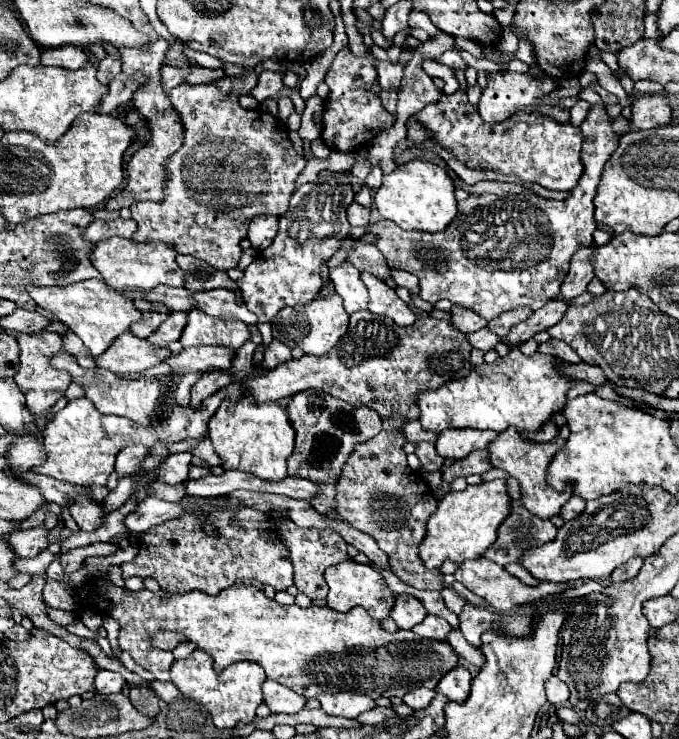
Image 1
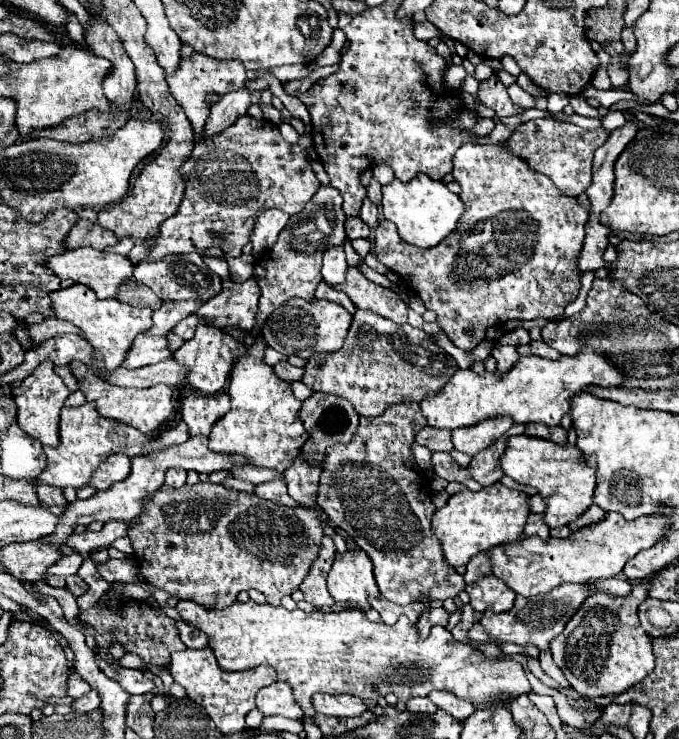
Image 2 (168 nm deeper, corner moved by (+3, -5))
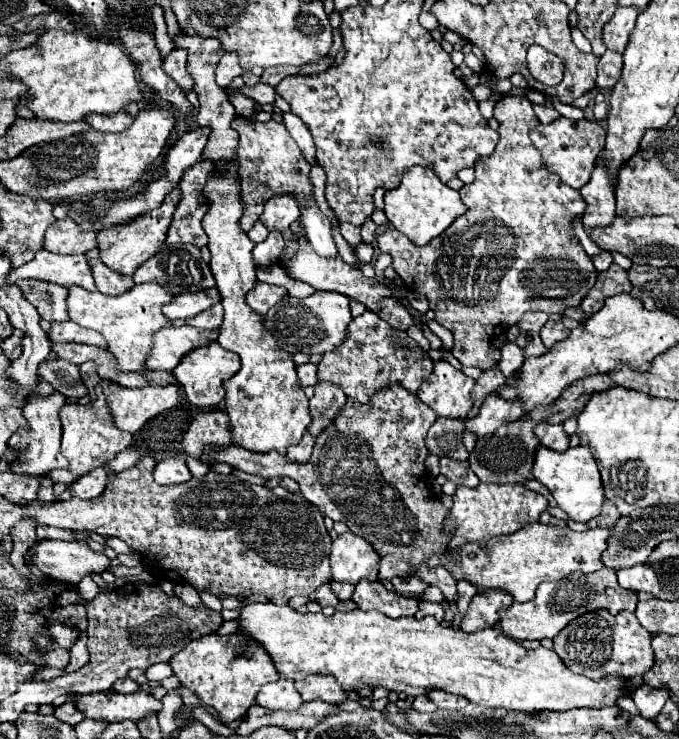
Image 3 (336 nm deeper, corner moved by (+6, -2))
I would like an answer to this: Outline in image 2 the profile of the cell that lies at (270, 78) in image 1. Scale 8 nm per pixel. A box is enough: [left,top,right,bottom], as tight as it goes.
[204,88,252,136]

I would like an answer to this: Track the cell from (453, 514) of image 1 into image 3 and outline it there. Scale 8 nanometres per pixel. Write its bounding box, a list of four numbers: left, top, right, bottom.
[445,483,549,545]

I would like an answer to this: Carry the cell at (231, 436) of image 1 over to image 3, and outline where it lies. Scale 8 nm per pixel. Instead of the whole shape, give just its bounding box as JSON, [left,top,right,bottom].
[173,33,311,453]

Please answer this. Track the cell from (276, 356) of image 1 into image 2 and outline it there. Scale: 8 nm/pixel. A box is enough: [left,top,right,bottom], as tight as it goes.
[274,362,302,382]

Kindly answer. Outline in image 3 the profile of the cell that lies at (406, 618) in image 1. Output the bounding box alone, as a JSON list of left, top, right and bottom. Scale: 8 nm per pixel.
[351,581,417,617]

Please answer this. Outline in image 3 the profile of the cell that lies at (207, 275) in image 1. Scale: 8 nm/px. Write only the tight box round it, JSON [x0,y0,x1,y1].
[133,243,215,295]

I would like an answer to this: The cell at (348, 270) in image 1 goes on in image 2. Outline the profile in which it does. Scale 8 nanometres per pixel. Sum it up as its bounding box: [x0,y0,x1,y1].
[322,248,348,286]

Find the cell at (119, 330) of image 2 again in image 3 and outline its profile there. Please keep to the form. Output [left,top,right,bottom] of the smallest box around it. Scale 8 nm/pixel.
[67,283,175,371]

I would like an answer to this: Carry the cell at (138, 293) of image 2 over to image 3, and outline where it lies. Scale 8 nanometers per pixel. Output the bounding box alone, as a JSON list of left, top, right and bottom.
[89,259,135,295]

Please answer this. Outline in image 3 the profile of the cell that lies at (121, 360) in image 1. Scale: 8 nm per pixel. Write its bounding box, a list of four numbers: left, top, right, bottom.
[147,325,219,371]

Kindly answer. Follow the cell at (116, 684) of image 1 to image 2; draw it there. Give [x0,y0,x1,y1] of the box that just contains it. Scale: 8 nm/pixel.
[72,690,100,712]

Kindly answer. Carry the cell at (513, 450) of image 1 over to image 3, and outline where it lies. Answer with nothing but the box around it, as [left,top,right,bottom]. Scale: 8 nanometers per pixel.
[533,445,605,523]

